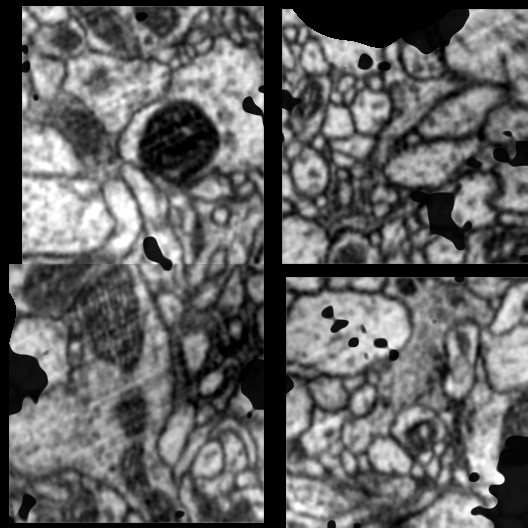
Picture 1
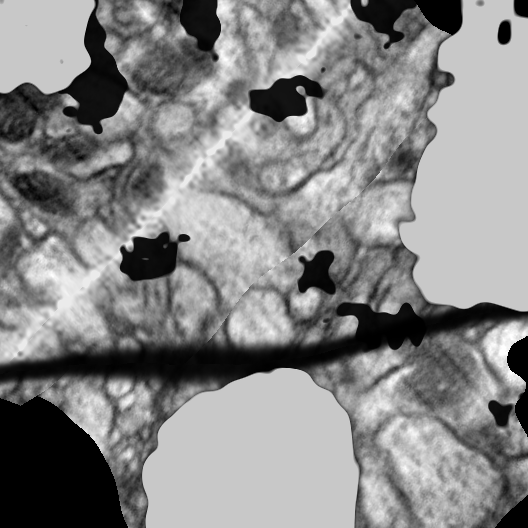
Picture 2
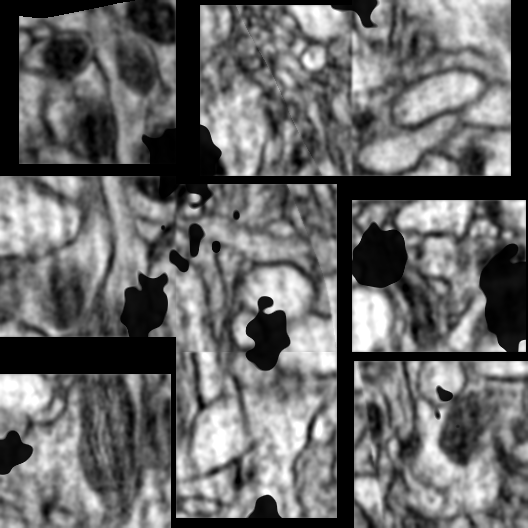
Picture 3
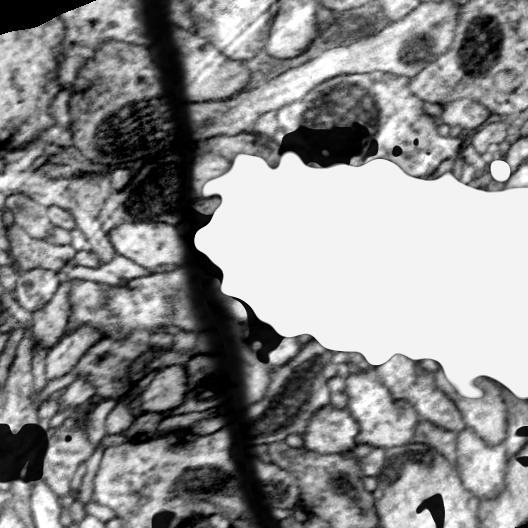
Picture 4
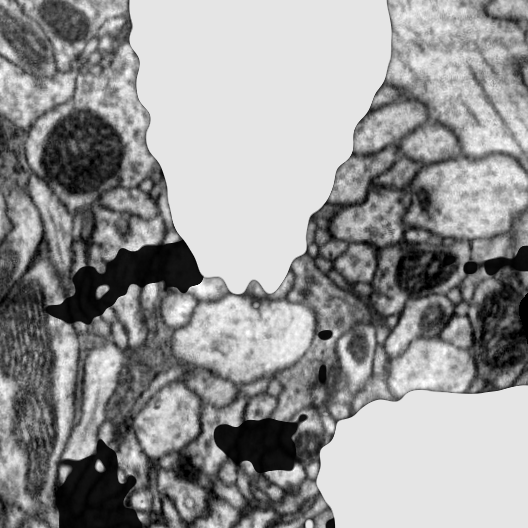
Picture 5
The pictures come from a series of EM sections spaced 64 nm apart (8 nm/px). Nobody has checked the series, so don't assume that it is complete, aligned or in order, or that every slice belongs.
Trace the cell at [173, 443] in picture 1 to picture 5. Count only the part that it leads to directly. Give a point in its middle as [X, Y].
[104, 364]

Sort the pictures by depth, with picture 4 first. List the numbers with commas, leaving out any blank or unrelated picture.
4, 3, 2, 5, 1

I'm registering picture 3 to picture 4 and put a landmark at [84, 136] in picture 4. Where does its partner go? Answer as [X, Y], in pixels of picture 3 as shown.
[98, 502]

